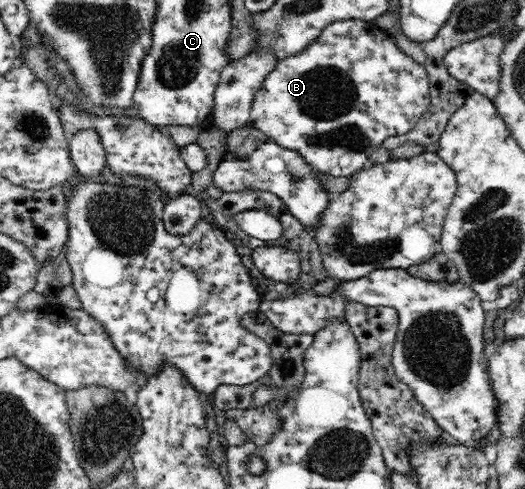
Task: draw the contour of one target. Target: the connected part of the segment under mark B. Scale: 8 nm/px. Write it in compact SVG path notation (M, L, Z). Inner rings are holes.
M349 18L339 22L332 22L329 26L323 28L323 32L319 34L319 38L316 38L315 42L311 43L311 46L307 46L299 54L293 54L287 56L287 58L283 58L265 76L265 80L261 83L262 87L255 93L250 112L250 126L263 132L268 139L279 144L279 146L283 146L289 150L295 150L295 152L301 154L304 162L307 162L307 165L310 165L315 172L324 173L333 177L351 178L357 171L361 171L369 165L370 154L374 149L380 148L387 138L408 134L418 124L418 121L423 117L427 108L431 106L428 80L429 77L424 65L420 65L410 55L405 54L383 30L375 27L375 22L365 21L359 18Z

